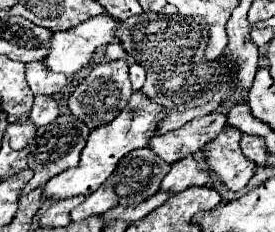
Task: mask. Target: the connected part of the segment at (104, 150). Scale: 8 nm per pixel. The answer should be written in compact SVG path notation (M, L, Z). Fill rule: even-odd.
M133 92L129 106L121 110L121 114L109 122L107 126L99 126L97 130L93 130L87 138L87 144L81 152L81 160L79 166L69 168L65 172L61 172L59 176L51 178L45 186L43 186L43 196L49 200L63 200L63 198L73 198L73 196L89 196L91 192L95 192L115 170L117 162L129 154L135 148L145 148L149 144L149 138L155 134L157 122L163 118L163 108L159 104L153 104L147 96L143 96L143 92Z

